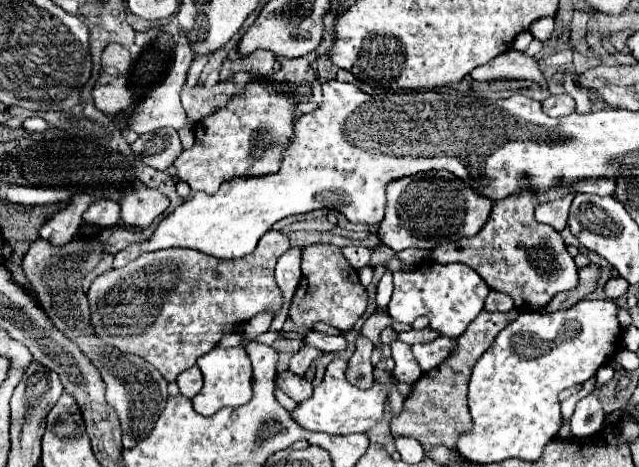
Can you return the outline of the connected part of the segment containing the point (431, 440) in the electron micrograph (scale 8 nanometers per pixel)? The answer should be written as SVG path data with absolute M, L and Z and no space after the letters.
M512 309L510 313L486 313L486 311L482 311L468 325L466 333L462 333L462 337L458 337L456 353L450 359L446 359L440 367L424 373L414 383L412 393L404 401L400 415L392 417L392 421L390 421L392 437L414 437L422 443L424 449L430 449L430 445L444 445L448 449L458 451L458 447L456 447L458 437L462 433L470 431L470 427L472 427L472 417L470 417L468 401L466 401L472 367L478 361L478 357L490 347L490 341L494 341L498 331L502 331L510 321L514 321L516 315L518 315L516 309Z

